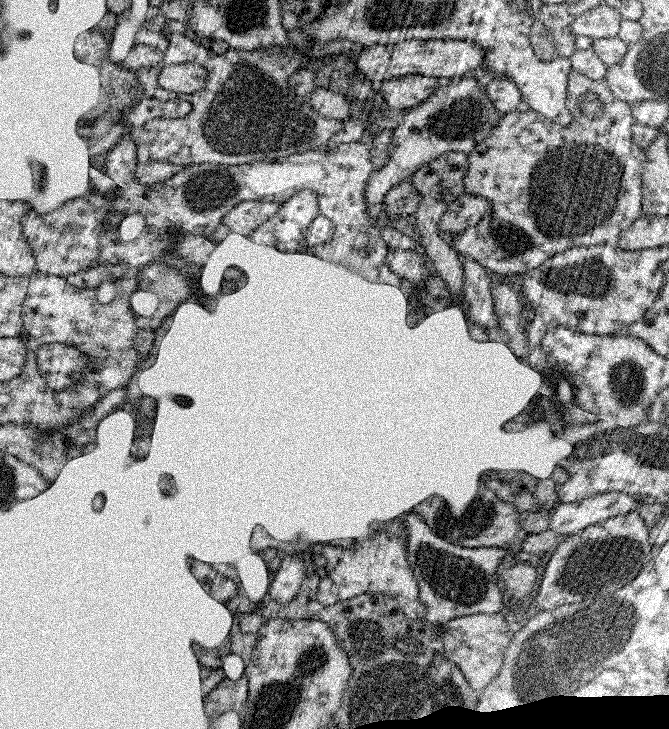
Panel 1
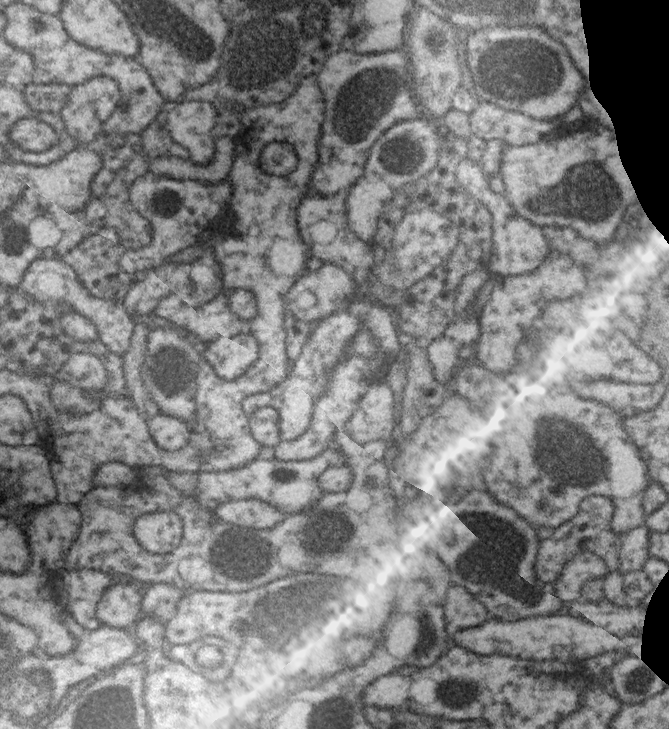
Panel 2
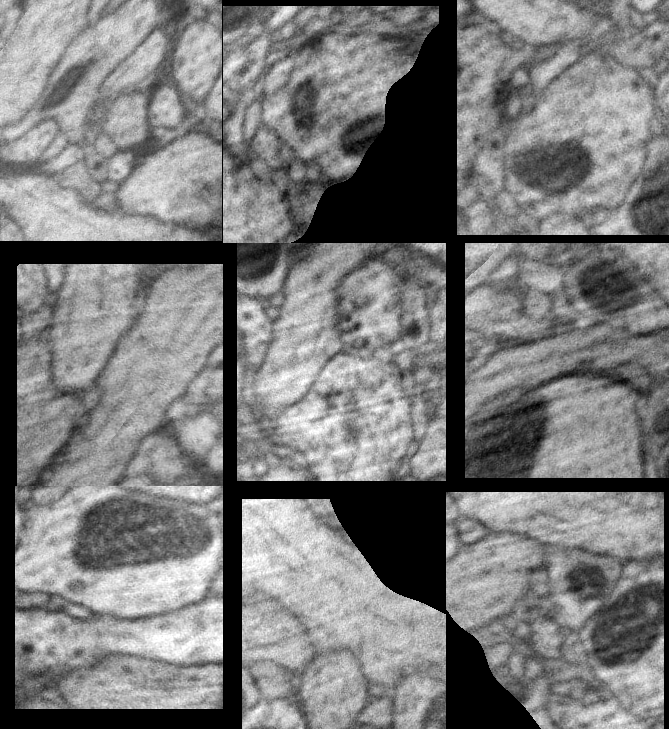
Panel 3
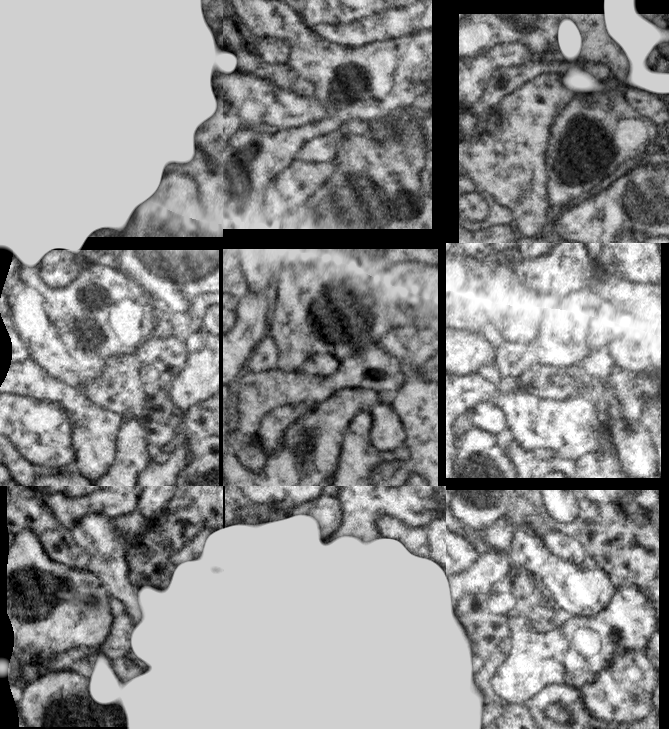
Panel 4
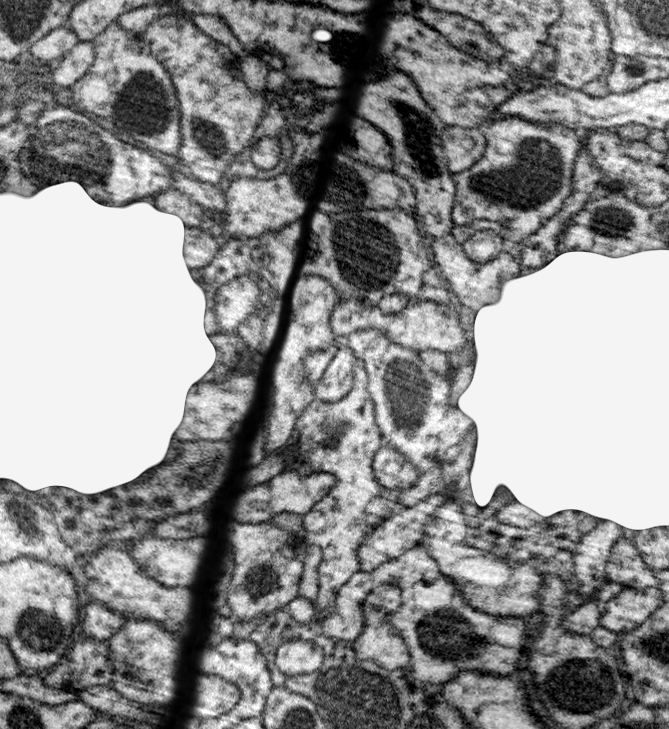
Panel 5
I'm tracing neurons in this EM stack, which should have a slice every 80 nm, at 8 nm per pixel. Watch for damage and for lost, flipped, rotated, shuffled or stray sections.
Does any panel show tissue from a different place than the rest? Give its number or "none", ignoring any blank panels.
3

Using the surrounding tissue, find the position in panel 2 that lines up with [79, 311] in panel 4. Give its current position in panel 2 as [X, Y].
[576, 474]

